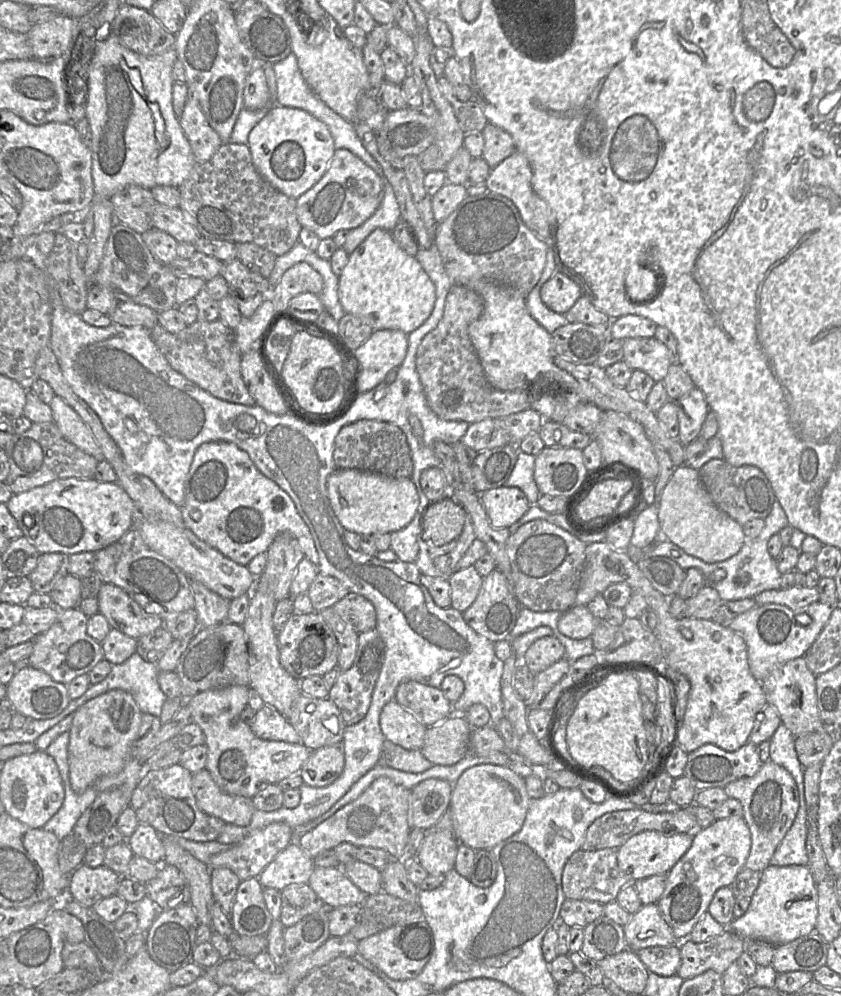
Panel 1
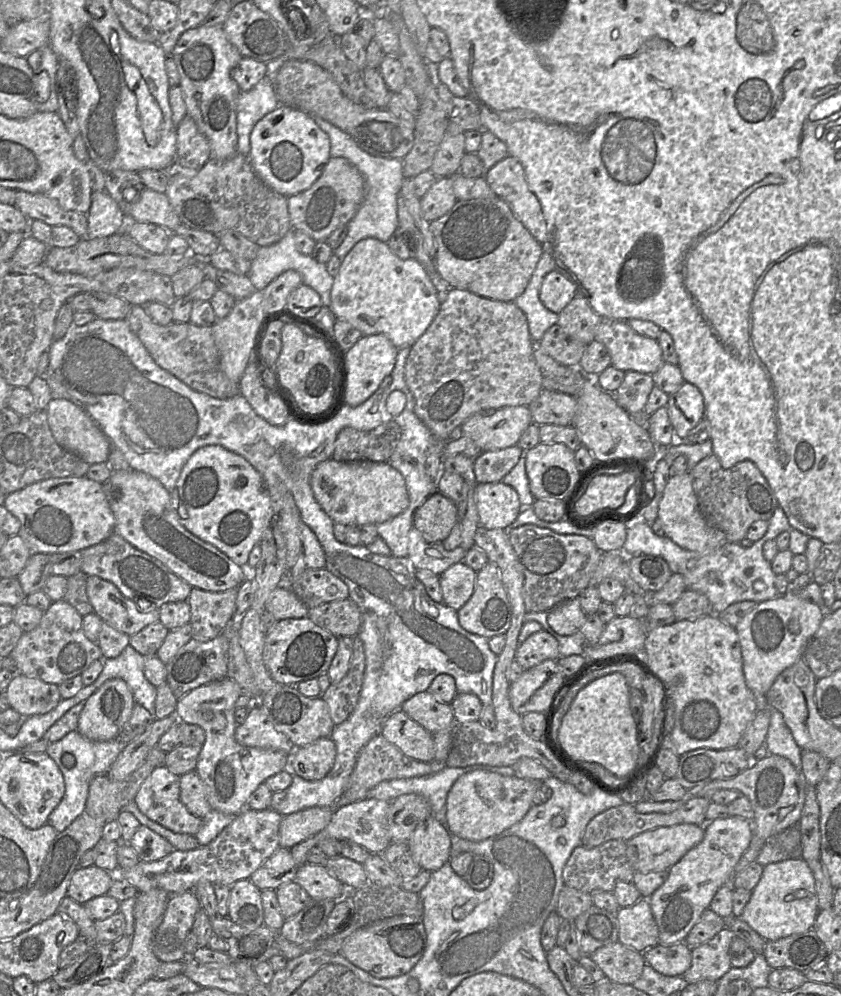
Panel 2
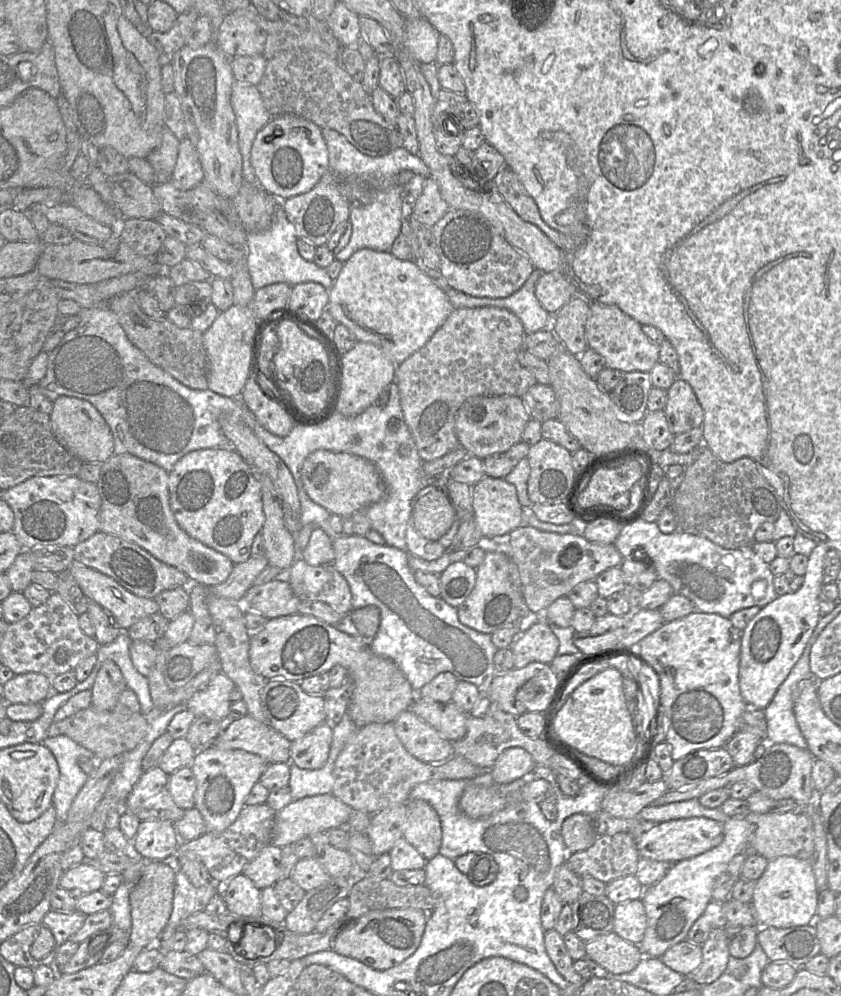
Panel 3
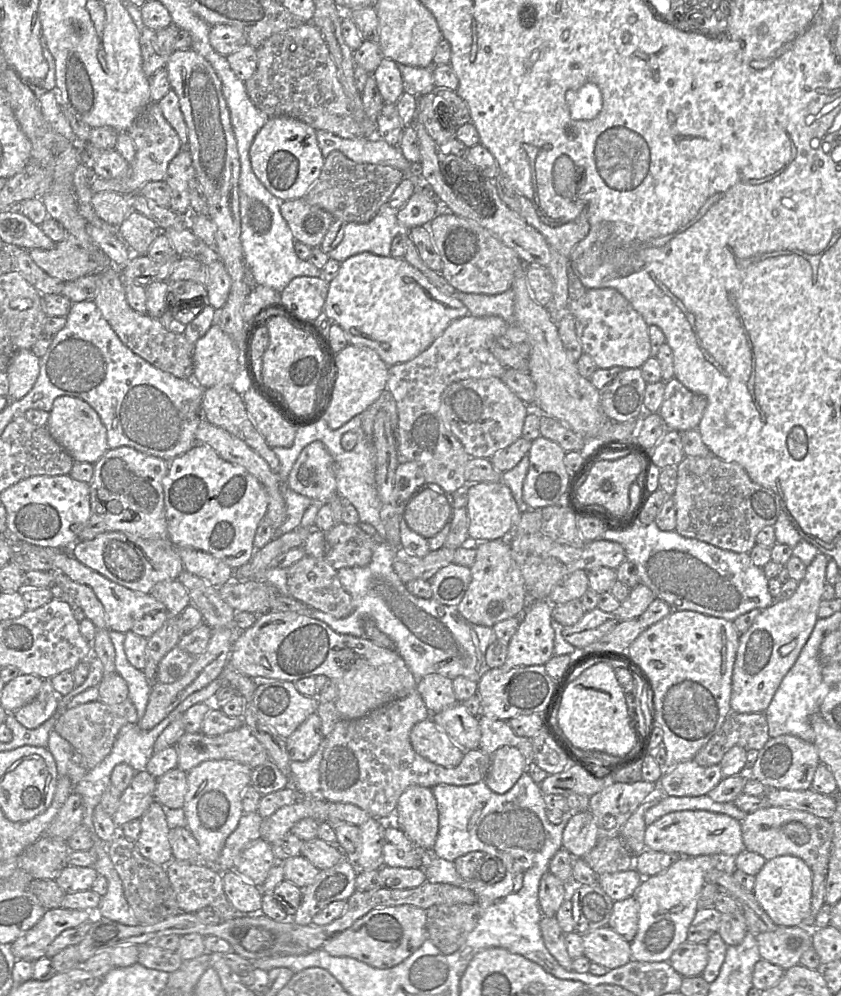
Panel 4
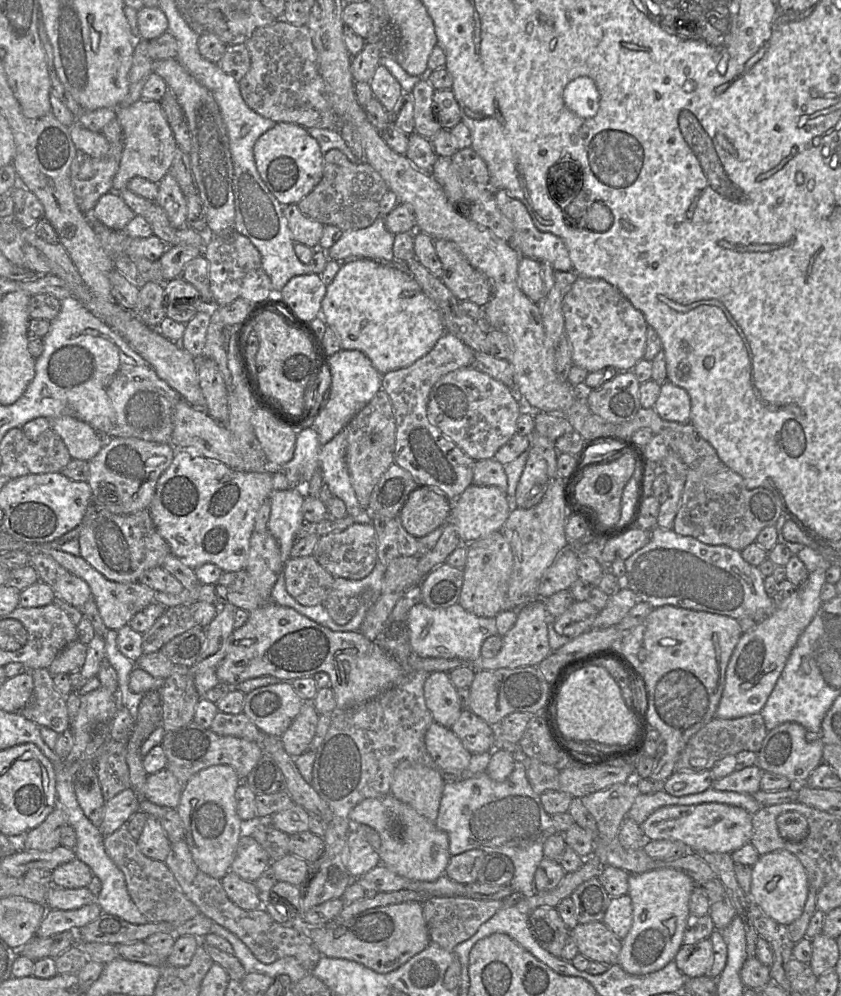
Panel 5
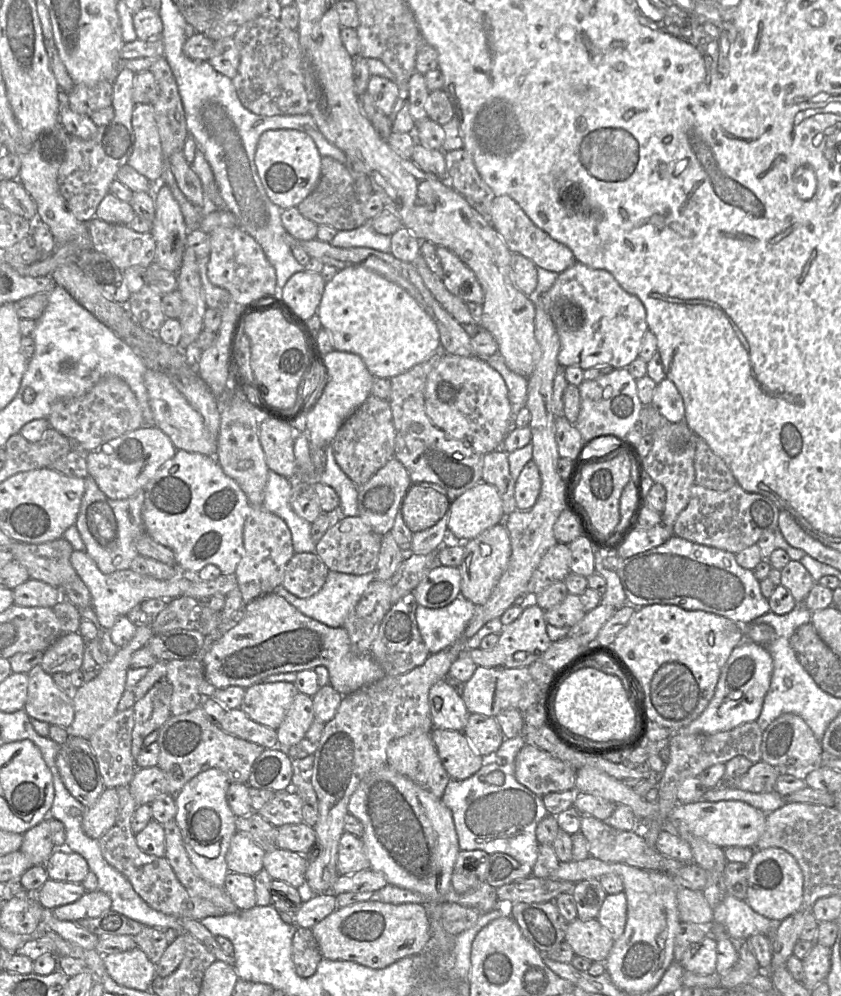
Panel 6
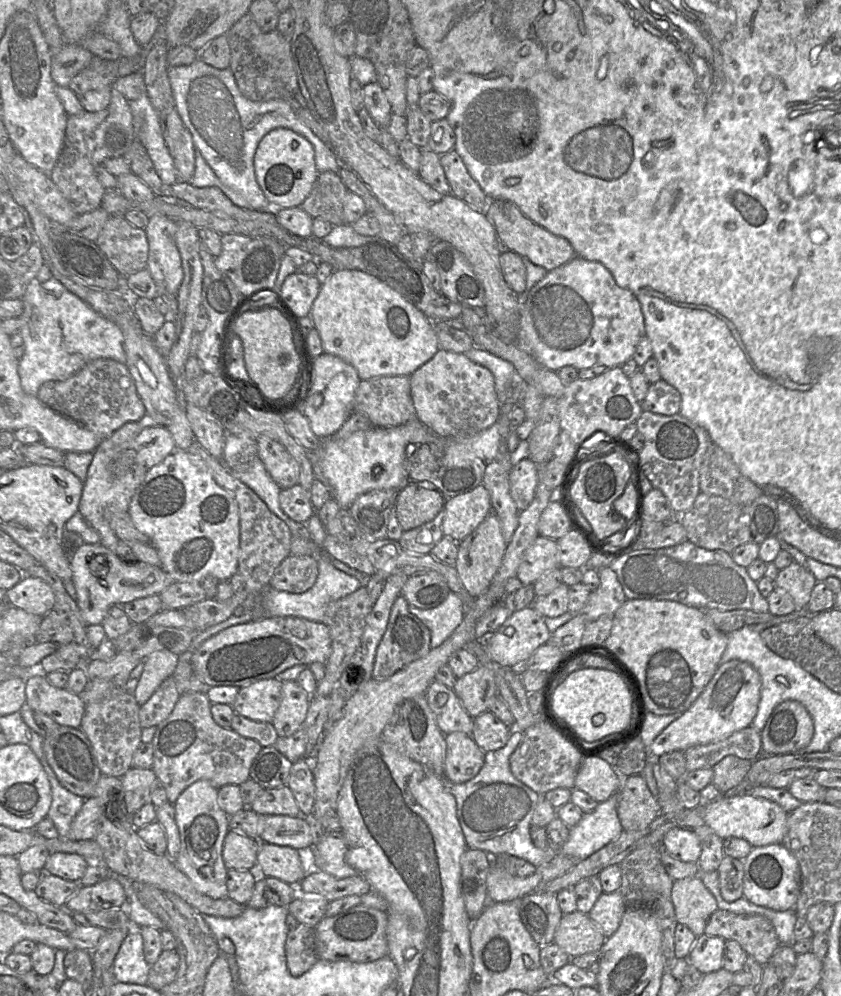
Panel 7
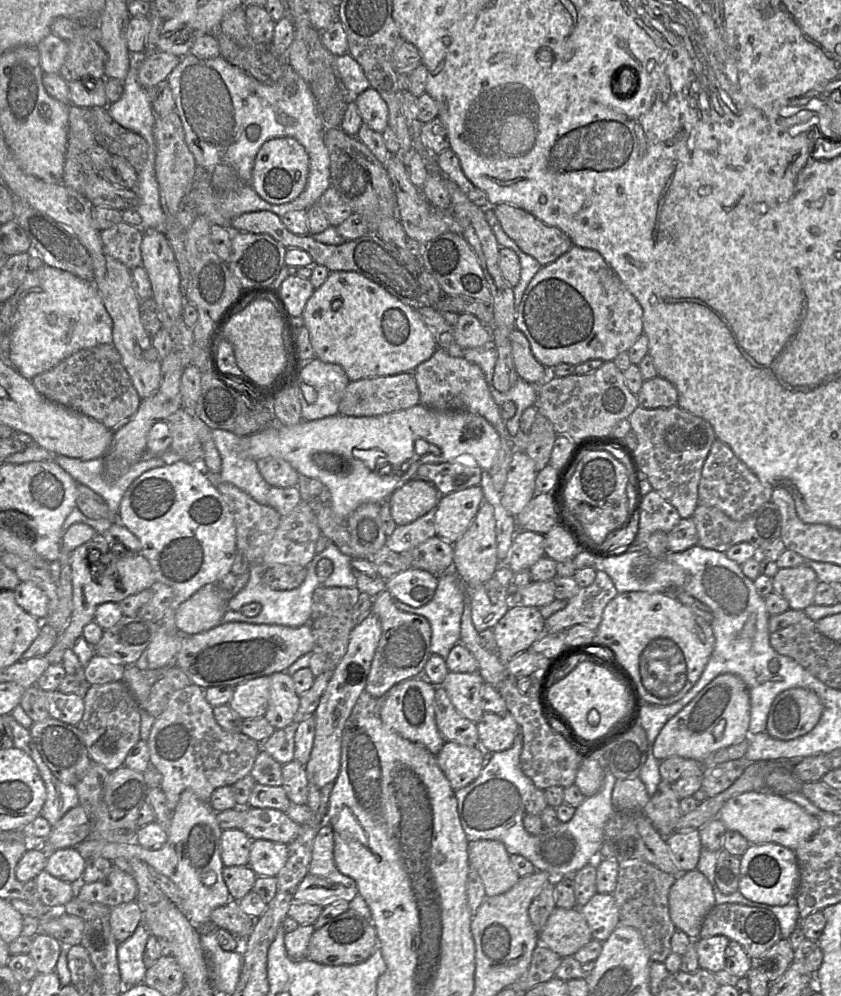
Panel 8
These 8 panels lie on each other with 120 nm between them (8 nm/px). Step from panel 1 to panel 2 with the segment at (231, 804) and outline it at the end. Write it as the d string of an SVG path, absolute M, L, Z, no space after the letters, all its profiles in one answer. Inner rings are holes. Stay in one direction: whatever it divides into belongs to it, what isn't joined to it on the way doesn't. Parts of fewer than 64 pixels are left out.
M196 770L180 776L180 800L193 815L203 819L210 811L207 790Z

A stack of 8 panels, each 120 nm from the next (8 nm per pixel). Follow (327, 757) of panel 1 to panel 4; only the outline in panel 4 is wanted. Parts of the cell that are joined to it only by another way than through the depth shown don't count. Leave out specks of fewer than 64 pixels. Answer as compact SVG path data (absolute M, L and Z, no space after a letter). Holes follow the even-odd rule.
M317 712L311 714L285 740L292 761L306 761L311 758L324 740L322 722Z

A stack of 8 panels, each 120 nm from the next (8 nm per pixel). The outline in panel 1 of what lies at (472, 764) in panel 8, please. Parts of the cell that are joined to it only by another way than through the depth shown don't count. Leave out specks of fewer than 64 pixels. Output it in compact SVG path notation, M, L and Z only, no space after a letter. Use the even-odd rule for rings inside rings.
M395 700L388 702L380 714L380 728L386 740L404 749L420 750L427 727Z

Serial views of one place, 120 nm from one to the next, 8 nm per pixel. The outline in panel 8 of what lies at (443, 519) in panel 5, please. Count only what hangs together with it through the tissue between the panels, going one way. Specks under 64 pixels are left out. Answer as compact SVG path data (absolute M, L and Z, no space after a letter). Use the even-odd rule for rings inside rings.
M412 478L403 486L396 489L385 501L389 503L390 513L394 522L397 526L400 526L409 524L424 516L437 505L440 496L441 495L430 481Z

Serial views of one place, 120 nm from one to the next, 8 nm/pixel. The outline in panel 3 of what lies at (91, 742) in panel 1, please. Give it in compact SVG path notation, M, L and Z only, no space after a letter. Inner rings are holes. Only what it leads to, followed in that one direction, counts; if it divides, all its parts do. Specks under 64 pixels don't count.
M111 660L103 663L91 689L91 706L97 710L113 710L120 694L127 688L122 672Z

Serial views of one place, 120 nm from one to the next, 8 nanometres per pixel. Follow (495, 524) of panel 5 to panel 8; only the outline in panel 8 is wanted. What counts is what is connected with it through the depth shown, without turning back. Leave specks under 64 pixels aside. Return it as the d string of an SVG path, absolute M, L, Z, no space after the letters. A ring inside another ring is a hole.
M479 485L441 495L434 516L436 536L454 544L469 528L483 502Z

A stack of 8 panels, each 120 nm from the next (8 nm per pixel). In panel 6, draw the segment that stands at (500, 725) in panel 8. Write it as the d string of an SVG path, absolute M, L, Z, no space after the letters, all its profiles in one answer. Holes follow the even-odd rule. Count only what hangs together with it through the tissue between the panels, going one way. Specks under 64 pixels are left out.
M470 714L463 733L483 757L496 752L505 739L495 717L483 714Z

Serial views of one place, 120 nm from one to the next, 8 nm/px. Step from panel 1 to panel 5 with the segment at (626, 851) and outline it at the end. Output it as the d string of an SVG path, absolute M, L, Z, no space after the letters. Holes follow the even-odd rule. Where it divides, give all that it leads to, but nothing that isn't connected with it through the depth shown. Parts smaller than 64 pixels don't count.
M723 803L663 806L641 825L645 840L670 840L684 843L690 852L728 853L749 843L752 815L745 809Z

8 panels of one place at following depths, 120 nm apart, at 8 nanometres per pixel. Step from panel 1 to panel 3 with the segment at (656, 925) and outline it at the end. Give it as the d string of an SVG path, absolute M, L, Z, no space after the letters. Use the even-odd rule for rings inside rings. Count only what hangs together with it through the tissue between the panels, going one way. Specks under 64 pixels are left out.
M641 899L615 904L613 931L632 944L640 944L647 928L647 916Z

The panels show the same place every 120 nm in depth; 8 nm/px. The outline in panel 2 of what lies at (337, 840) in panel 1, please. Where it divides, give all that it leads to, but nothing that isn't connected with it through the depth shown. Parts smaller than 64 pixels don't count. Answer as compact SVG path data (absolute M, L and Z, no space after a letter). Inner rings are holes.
M375 798L356 801L334 810L330 823L316 835L296 844L290 849L295 863L300 866L307 863L306 858L309 851L325 839L338 841L351 841L372 854L381 855L391 844L389 836L388 811L390 801Z

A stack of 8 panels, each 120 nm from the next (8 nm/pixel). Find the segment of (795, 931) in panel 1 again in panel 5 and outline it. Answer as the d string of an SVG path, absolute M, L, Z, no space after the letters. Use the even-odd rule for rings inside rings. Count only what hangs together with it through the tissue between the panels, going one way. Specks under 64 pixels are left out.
M781 850L760 856L751 868L750 896L760 909L779 924L788 926L797 920L809 894L808 877L801 861L792 853Z

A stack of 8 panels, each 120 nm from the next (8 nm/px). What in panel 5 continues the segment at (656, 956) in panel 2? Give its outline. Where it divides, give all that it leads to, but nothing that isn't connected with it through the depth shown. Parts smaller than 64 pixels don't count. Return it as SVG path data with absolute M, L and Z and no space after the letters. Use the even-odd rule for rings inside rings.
M710 939L682 945L673 960L686 978L709 975L713 964L713 946Z

